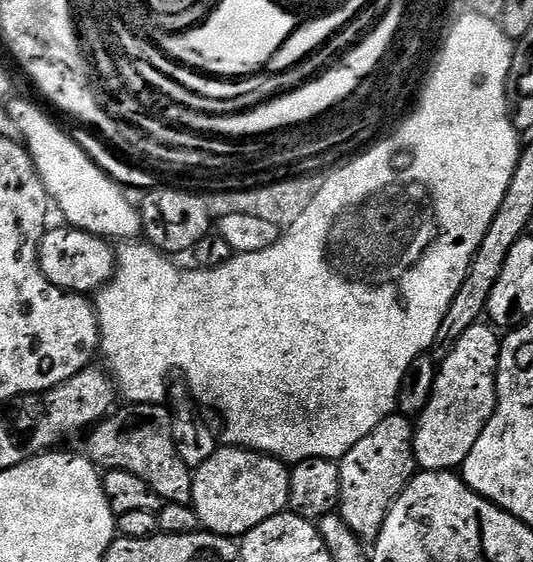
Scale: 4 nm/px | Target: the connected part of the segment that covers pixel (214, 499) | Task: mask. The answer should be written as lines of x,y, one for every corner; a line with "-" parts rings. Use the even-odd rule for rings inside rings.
220,446
205,461
205,465
194,468
193,497
190,506
195,508
200,524
212,535
228,537
242,537
257,529
269,517
284,514
289,507
289,481
291,473
288,464
272,455
265,455
261,451
248,451
246,447

